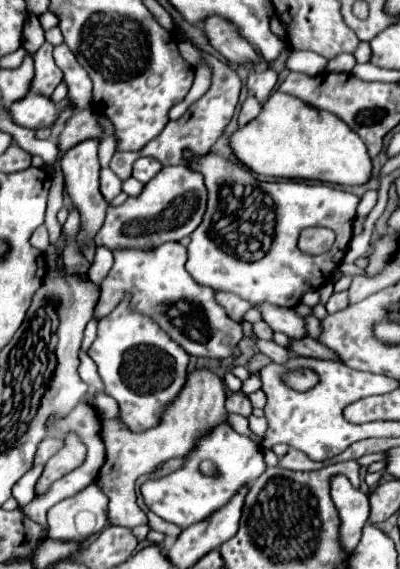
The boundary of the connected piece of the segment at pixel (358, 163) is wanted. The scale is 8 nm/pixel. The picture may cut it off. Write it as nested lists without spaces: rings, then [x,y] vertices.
[[[274,92],[260,116],[234,132],[232,150],[244,166],[264,176],[362,186],[372,174],[372,158],[360,136],[348,124],[326,110],[312,108],[282,92]]]

